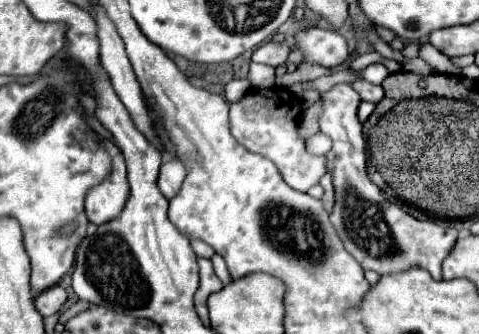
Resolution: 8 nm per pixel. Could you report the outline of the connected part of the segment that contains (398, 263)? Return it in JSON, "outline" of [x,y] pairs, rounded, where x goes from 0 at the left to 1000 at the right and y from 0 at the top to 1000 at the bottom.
{"outline":[[[699,251],[674,281],[666,389],[695,419],[695,443],[683,455],[683,509],[699,551],[691,671],[699,677],[724,754],[733,754],[758,808],[779,808],[791,826],[808,826],[875,796],[896,808],[908,838],[921,838],[921,784],[942,754],[954,719],[954,689],[908,659],[879,665],[795,587],[795,569],[770,539],[762,509],[762,419],[754,401],[754,365],[745,353],[749,305],[754,293],[733,251]]]}

